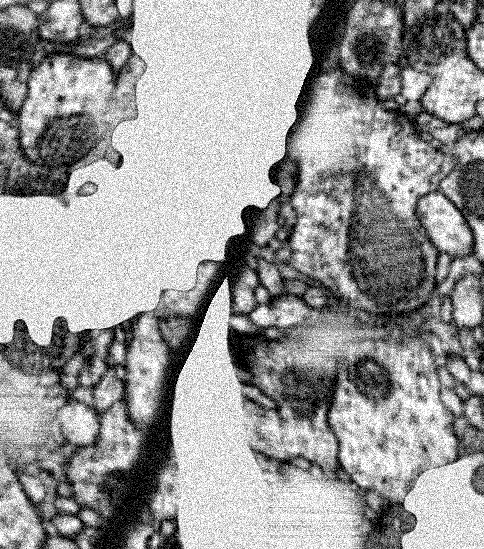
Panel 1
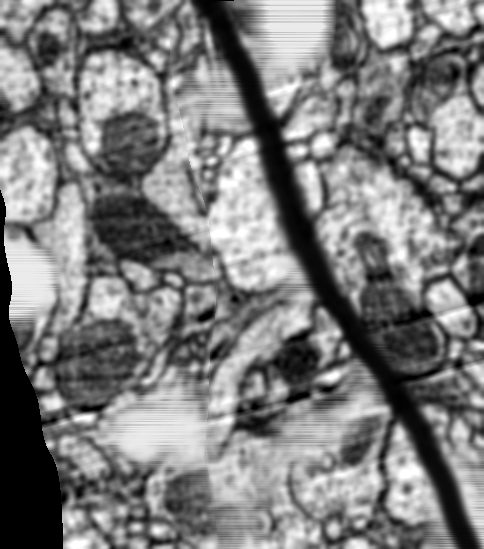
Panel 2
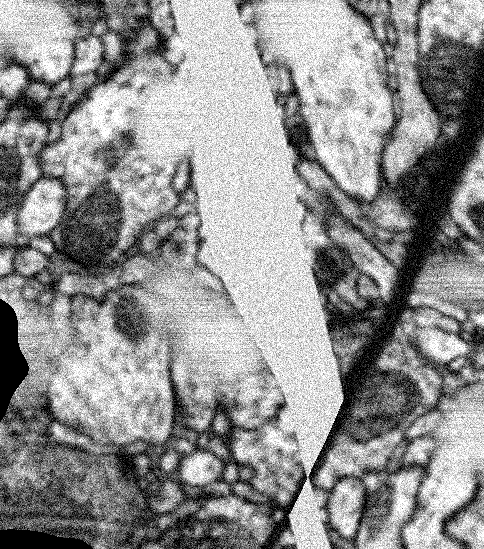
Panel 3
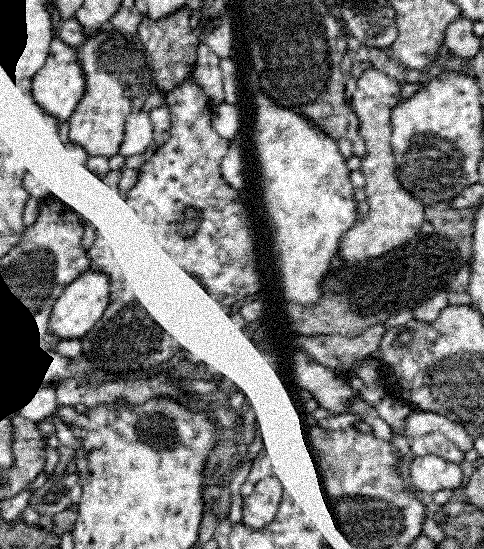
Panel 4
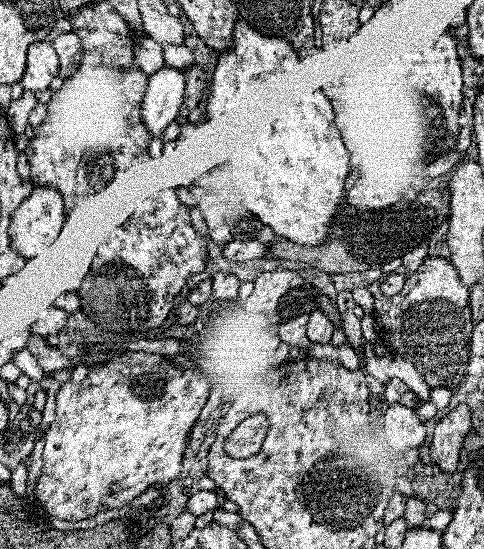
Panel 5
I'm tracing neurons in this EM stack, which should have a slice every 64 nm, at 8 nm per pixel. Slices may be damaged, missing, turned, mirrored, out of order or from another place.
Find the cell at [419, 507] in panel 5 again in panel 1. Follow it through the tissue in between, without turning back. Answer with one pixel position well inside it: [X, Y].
[66, 523]

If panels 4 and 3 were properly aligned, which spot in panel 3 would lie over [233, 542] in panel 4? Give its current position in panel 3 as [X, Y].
[219, 434]

